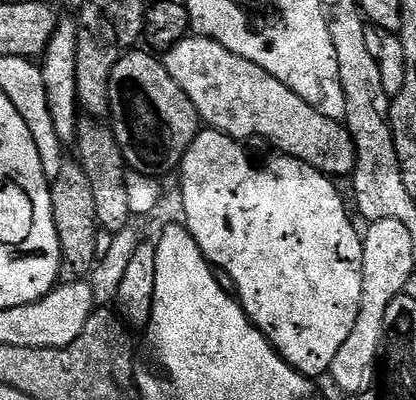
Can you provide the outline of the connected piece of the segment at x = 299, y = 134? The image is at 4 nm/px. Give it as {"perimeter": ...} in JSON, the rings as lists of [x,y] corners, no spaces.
{"perimeter":[[[189,35],[184,41],[177,43],[173,51],[162,54],[161,60],[169,75],[173,75],[173,83],[177,83],[177,87],[181,87],[185,95],[189,95],[189,103],[197,107],[200,122],[204,126],[224,133],[226,137],[240,143],[248,143],[247,141],[253,140],[254,137],[260,137],[261,140],[276,145],[280,154],[296,157],[332,179],[350,178],[354,174],[355,144],[346,124],[329,119],[321,115],[321,111],[309,107],[309,103],[305,103],[301,95],[289,91],[289,87],[285,87],[281,79],[273,79],[273,75],[269,75],[265,67],[257,67],[257,63],[249,63],[249,59],[241,59],[241,55],[233,55],[233,51],[221,47],[221,43],[208,37],[194,35]]]}

